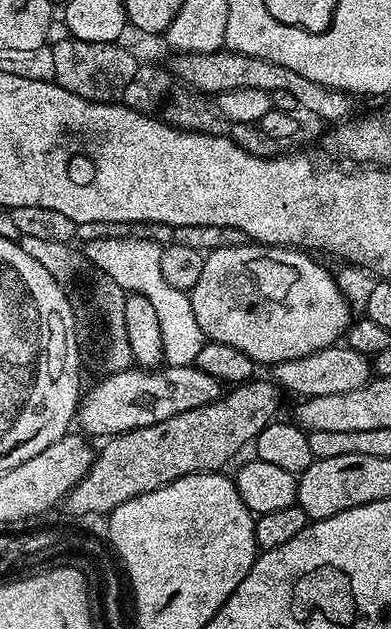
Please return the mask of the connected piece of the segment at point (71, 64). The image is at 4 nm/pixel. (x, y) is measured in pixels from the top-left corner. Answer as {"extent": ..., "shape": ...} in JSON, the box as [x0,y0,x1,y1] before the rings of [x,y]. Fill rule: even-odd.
{"extent":[52,38,136,104],"shape":[[[62,38],[52,47],[53,63],[56,65],[54,83],[64,90],[80,94],[80,98],[95,100],[101,104],[117,101],[131,82],[136,69],[134,56],[121,43],[84,42]]]}

